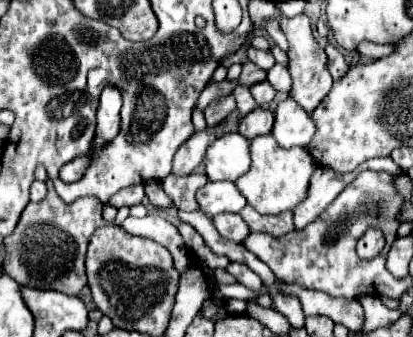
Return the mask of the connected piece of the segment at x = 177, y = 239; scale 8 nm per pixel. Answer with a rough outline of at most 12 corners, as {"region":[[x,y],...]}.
{"region":[[128,216],[122,228],[138,238],[154,240],[174,256],[178,272],[190,252],[176,226],[166,218]]}

